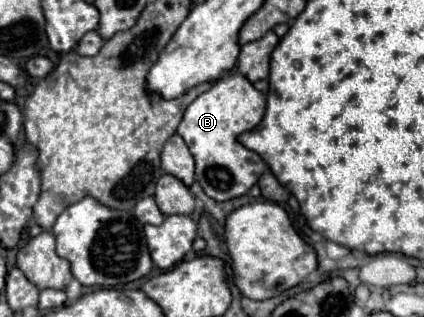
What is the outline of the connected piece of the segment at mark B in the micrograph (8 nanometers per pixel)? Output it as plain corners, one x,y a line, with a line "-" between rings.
240,73
222,77
216,85
212,85
212,89
198,95
184,111
184,119
178,125
178,135
186,141
196,161
196,181
208,197
216,201
230,201
246,195
264,173
266,163
262,157
238,143
238,135
254,129
262,121
264,111
266,95
256,91
254,85

